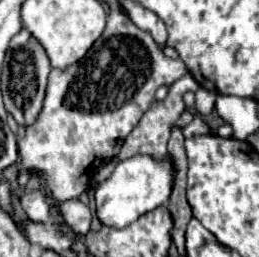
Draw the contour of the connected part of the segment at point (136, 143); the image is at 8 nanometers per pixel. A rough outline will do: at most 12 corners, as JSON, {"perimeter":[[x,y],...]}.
{"perimeter":[[187,73],[163,101],[153,101],[119,157],[163,159],[171,125],[185,111],[183,95],[199,89]]}

